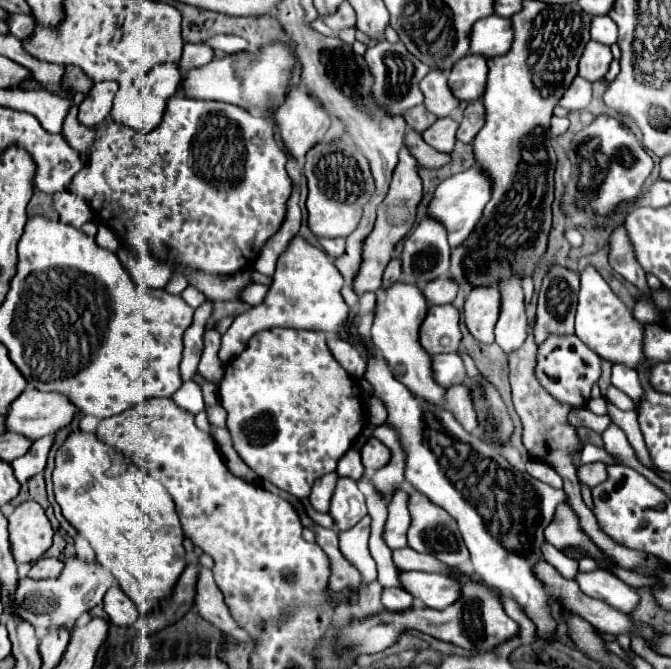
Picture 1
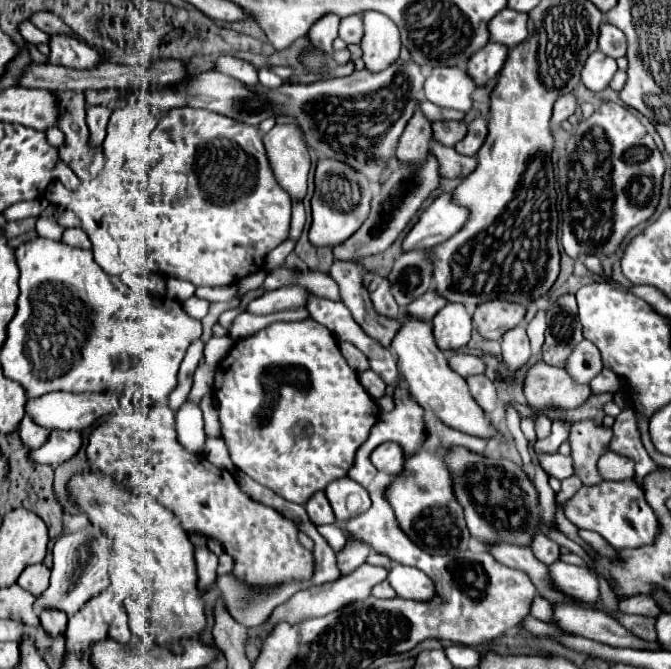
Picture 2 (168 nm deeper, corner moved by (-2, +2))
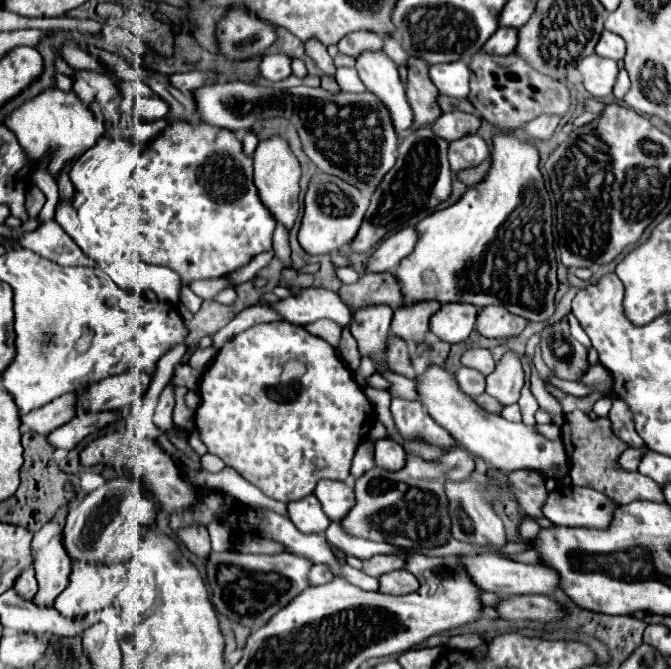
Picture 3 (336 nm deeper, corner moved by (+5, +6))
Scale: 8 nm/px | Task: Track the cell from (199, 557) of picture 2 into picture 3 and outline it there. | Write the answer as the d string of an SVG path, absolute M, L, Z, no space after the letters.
M206 525L182 527L176 533L192 553L196 553L198 557L208 557L208 553L210 553L210 535L208 535Z

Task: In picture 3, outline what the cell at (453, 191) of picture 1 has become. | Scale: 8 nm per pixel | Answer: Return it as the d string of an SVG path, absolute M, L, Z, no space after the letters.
M404 227L402 231L390 235L384 239L378 249L370 255L366 263L366 273L384 273L392 271L406 255L412 253L416 245L416 229L414 227Z

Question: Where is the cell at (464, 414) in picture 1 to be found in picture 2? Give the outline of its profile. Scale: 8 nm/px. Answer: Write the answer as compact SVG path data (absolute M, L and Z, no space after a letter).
M471 375L465 381L469 385L471 395L479 403L479 407L489 415L495 409L495 405L497 405L497 395L495 395L493 381L489 381L485 375Z

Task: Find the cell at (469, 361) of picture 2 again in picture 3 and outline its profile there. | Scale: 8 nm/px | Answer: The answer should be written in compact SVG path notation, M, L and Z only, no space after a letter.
M470 349L470 351L466 351L462 355L462 365L478 369L484 375L488 375L488 373L492 373L496 369L496 361L494 361L494 357L492 357L492 353L488 349Z

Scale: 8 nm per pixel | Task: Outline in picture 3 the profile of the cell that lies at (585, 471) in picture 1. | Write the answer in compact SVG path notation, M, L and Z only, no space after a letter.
M632 447L626 449L626 451L622 453L622 457L618 459L620 467L626 469L626 471L636 471L638 465L640 465L640 459L644 457L644 451L646 451L646 449L632 449Z

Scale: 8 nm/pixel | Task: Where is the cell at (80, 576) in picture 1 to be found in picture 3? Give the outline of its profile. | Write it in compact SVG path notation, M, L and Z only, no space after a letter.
M122 475L88 493L88 497L68 513L64 525L64 545L74 561L126 561L128 551L122 547L122 543L134 541L140 527L152 527L154 523L156 501L152 501L152 497L148 497L144 489L140 489L140 481L136 481L136 477Z

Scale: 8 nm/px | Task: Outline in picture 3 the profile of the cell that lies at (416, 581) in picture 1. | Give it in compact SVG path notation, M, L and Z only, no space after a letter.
M390 571L380 579L380 593L388 595L408 595L418 589L418 581L410 571Z

